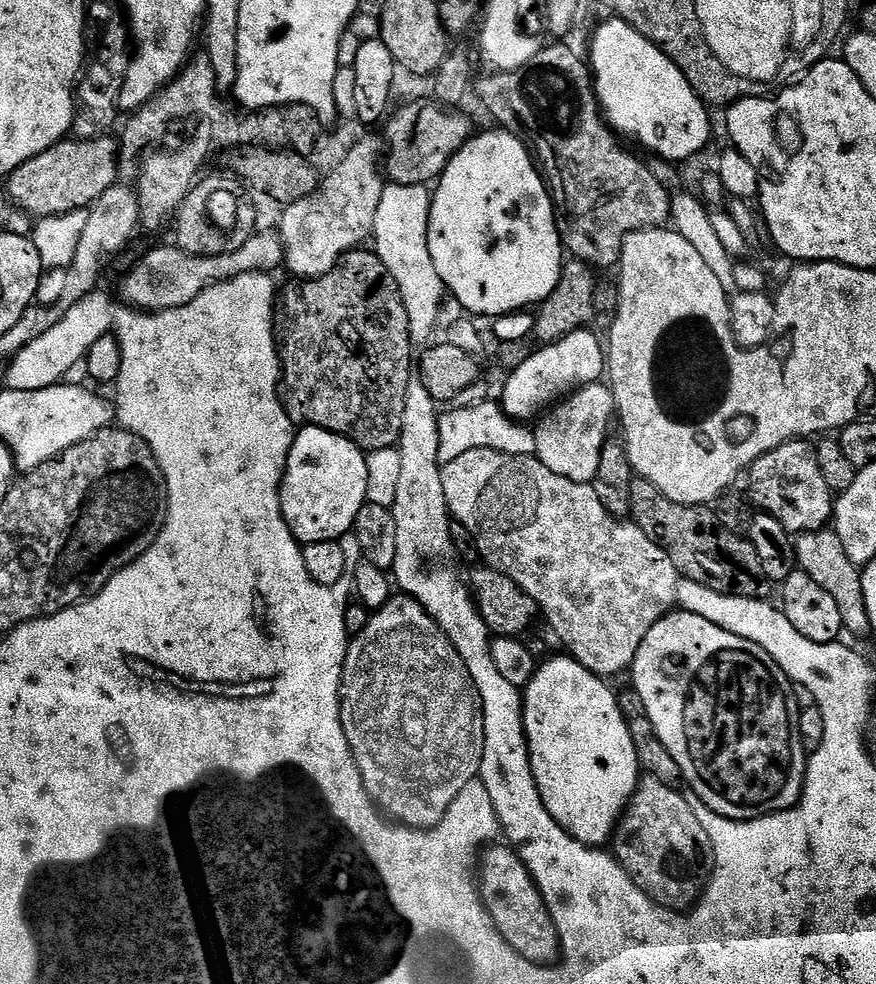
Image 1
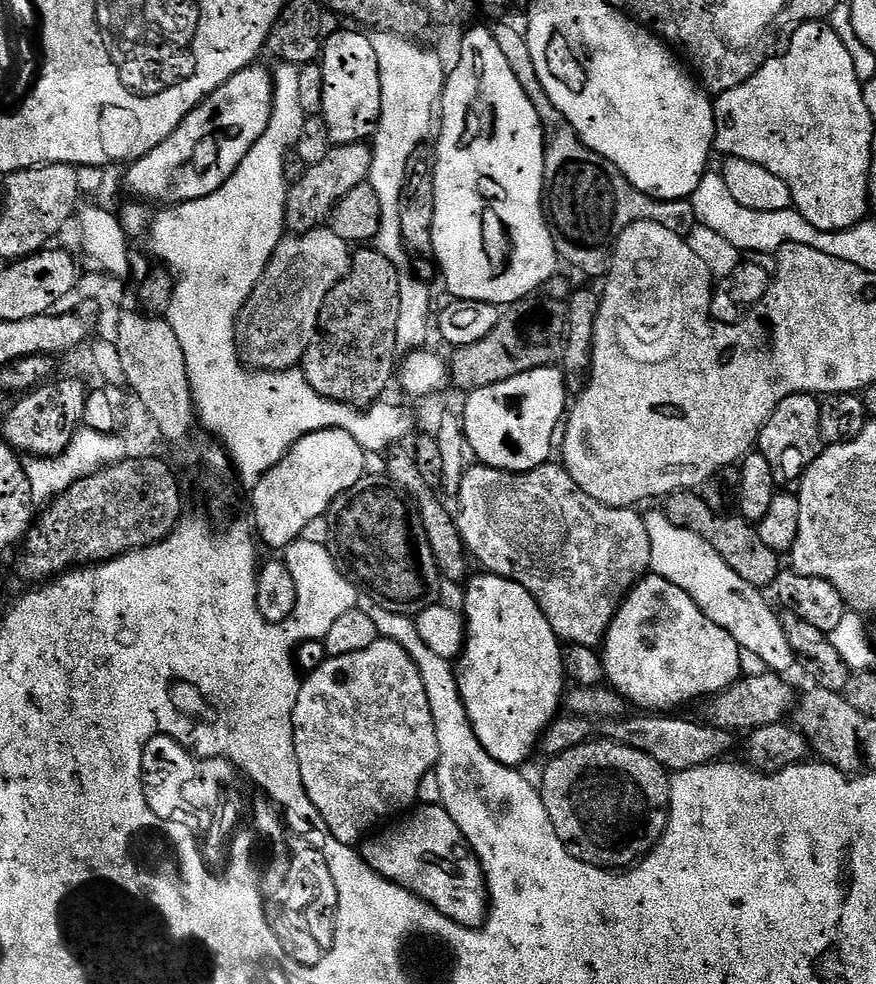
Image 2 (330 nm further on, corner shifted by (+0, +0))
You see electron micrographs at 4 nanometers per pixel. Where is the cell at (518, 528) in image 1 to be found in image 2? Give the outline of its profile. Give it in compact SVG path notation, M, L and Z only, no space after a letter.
M479 462L473 463L464 469L461 488L454 495L454 501L456 501L454 517L457 529L460 531L460 536L464 540L464 547L470 553L471 559L473 561L476 559L484 567L481 569L487 570L491 575L512 580L518 586L525 588L534 598L534 602L538 602L546 622L550 622L550 626L554 630L556 639L565 645L577 644L578 646L590 646L599 649L603 645L604 635L608 633L610 622L615 618L616 612L620 608L620 603L639 580L643 580L645 576L649 575L652 567L650 562L650 534L646 534L644 516L636 508L615 508L598 502L598 498L590 498L590 494L586 494L586 490L582 490L578 486L578 482L574 482L574 478L570 478L566 469L556 462L543 464L529 472L503 472Z

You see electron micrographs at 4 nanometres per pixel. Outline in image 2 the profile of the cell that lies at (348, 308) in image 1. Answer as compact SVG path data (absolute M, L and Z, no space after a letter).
M364 246L352 252L352 264L348 273L330 290L320 311L320 326L308 349L304 351L302 371L306 382L318 390L322 399L351 404L366 409L379 401L388 383L393 383L394 369L398 364L396 331L400 309L400 277L396 265L377 252L375 247Z

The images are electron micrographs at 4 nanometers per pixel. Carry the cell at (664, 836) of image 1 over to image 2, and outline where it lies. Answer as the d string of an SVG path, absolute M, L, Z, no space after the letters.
M595 738L587 744L576 745L573 749L568 749L564 753L551 757L547 763L549 764L544 768L544 777L538 780L540 797L546 806L546 814L550 816L550 822L569 854L574 858L583 860L585 865L609 870L627 870L639 864L655 848L657 842L664 837L664 831L668 825L668 803L670 802L668 781L670 773L663 766L659 765L654 758L650 758L649 754L644 754L640 750L632 749L630 746L619 744L616 741Z

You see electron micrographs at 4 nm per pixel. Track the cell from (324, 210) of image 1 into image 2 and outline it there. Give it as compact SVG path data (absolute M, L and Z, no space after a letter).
M327 226L285 235L274 250L262 278L256 283L256 289L248 295L248 301L240 307L236 316L236 349L240 363L257 372L285 372L287 368L297 367L319 329L324 299L332 287L348 273L351 264L350 245Z

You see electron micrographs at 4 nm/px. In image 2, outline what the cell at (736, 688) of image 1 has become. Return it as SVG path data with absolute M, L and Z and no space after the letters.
M649 574L632 587L620 603L615 618L610 622L602 645L604 675L625 701L641 704L644 710L670 710L691 700L703 701L726 690L741 679L740 643L726 629L718 626L694 603L686 590L674 586L666 578Z

